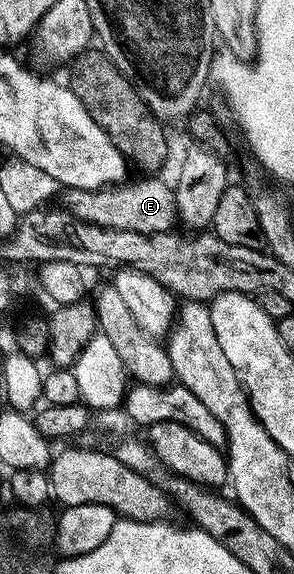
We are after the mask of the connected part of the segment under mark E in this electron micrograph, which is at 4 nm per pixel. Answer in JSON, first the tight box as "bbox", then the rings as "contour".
{"bbox":[68,176,177,234],"contour":[[[144,176],[133,186],[117,184],[102,190],[68,190],[69,213],[81,222],[93,222],[102,228],[118,228],[126,232],[143,234],[167,234],[177,225],[176,191],[160,179],[160,176]]]}

